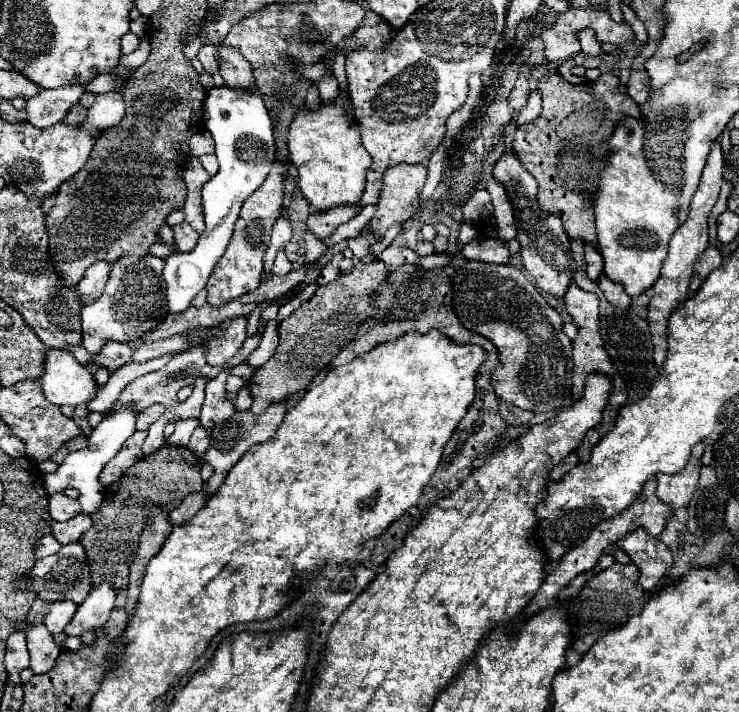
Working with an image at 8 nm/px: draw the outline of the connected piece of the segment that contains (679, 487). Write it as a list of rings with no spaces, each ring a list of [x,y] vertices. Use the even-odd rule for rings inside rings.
[[[696,444],[692,448],[690,460],[686,464],[686,468],[682,468],[678,474],[658,474],[658,488],[656,494],[662,502],[670,504],[672,510],[678,508],[686,508],[686,504],[690,502],[690,496],[694,494],[694,488],[698,486],[698,476],[700,476],[700,468],[702,468],[702,452],[704,452],[704,444]]]

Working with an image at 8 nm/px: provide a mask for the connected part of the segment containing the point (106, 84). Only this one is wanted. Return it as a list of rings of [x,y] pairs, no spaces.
[[[116,70],[110,72],[110,74],[102,74],[102,76],[96,76],[92,82],[88,82],[84,86],[86,92],[90,94],[102,94],[102,92],[110,92],[116,88],[116,82],[118,82],[118,76],[116,76]]]

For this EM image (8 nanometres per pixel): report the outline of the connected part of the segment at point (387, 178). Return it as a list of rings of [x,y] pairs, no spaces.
[[[402,164],[388,168],[382,178],[380,200],[372,218],[372,230],[384,234],[394,222],[406,222],[420,204],[428,170],[422,164]]]

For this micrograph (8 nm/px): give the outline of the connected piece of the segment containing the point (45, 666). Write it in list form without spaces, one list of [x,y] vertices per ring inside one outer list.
[[[44,624],[30,626],[26,630],[26,642],[30,652],[30,670],[34,674],[46,674],[48,670],[52,670],[58,654],[62,652],[62,646],[56,644],[46,626]]]

